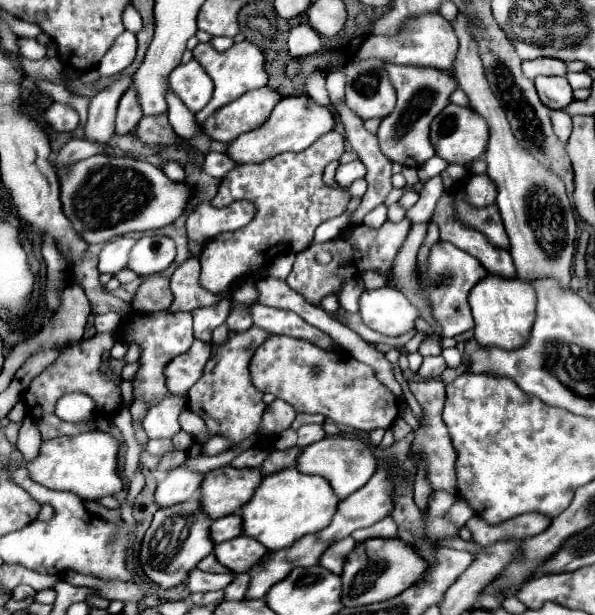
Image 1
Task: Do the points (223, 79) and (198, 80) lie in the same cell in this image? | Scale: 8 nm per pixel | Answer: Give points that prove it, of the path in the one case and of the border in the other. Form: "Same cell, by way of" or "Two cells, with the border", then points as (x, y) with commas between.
Two cells, with the border (193, 58), (204, 68), (204, 71), (206, 71), (214, 84), (213, 95), (209, 104), (195, 114)

